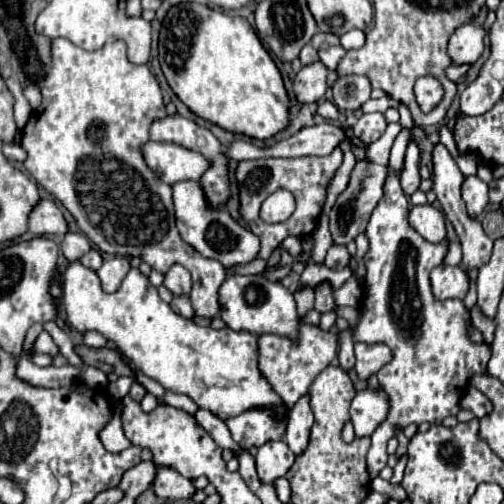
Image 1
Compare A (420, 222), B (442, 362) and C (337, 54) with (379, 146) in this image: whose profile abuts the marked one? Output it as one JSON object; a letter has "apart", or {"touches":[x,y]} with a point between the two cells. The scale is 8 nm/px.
{"A":"apart","B":{"touches":[392,145]},"C":"apart"}

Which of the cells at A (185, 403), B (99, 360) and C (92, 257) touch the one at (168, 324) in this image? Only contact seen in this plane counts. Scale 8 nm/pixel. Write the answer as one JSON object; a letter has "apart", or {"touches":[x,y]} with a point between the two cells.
{"A":{"touches":[185,394]},"B":{"touches":[121,353]},"C":{"touches":[87,266]}}

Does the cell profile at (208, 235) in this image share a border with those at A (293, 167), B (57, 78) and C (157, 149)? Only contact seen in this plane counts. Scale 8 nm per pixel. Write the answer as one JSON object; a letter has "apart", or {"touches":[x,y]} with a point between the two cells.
{"A":{"touches":[256,236]},"B":{"touches":[186,241]},"C":{"touches":[185,180]}}

